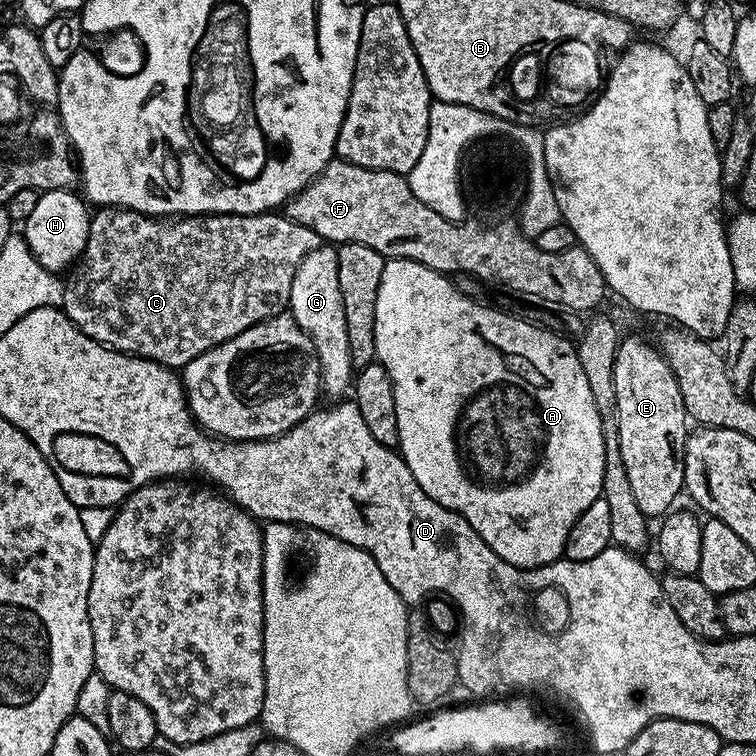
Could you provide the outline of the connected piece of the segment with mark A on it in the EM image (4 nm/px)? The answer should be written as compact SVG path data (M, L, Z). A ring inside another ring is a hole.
M389 259L382 270L382 282L378 286L378 306L374 306L374 346L376 360L390 374L390 382L394 386L394 406L398 414L398 451L408 463L418 486L434 498L442 506L454 510L506 562L519 568L540 568L543 564L553 564L561 559L566 546L566 538L570 534L570 526L578 522L582 510L590 506L590 502L601 499L600 487L602 474L606 466L606 446L602 438L602 418L598 414L598 406L594 406L594 394L590 394L590 382L586 382L586 373L582 371L582 362L578 362L578 354L573 341L563 340L528 320L519 320L508 312L499 312L496 308L487 308L484 304L476 304L473 297L464 296L456 289L455 283L445 273L435 272L413 260ZM460 424L460 436L469 440L472 445L464 444L460 448L460 456L456 453L456 427Z

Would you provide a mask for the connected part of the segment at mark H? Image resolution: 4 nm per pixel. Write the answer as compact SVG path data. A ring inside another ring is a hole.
M66 188L41 192L30 218L22 221L22 235L30 246L30 254L34 254L40 265L53 274L67 273L79 261L90 238L93 213L83 195L76 193L75 196L74 193Z

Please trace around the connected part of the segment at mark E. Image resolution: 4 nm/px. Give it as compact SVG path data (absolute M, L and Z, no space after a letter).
M636 336L621 339L614 358L614 402L622 466L626 466L638 510L649 518L663 517L675 505L676 495L684 492L684 447L690 417L684 409L682 390L678 390L664 353L655 343L647 344Z

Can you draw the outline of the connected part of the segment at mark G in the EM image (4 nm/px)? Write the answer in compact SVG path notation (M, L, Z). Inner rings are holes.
M321 246L310 250L306 254L306 258L302 258L302 262L294 274L294 282L290 286L290 298L286 308L296 319L302 331L314 342L320 363L320 386L323 395L325 397L336 396L332 398L343 397L347 393L344 391L347 388L349 391L353 387L354 369L350 358L350 342L346 338L346 314L342 306L342 290L338 286L338 254L335 247Z

